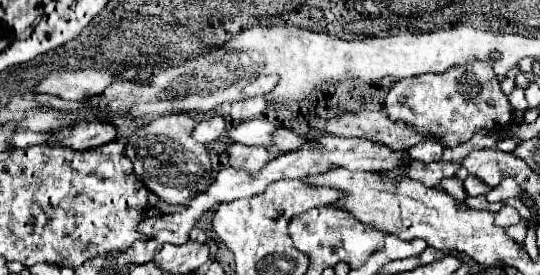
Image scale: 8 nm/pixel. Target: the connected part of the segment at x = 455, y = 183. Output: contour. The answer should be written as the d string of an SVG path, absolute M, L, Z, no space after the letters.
M450 177L450 179L442 179L442 183L438 185L442 191L446 191L448 195L456 197L456 199L468 199L468 193L464 189L464 183L458 177Z

